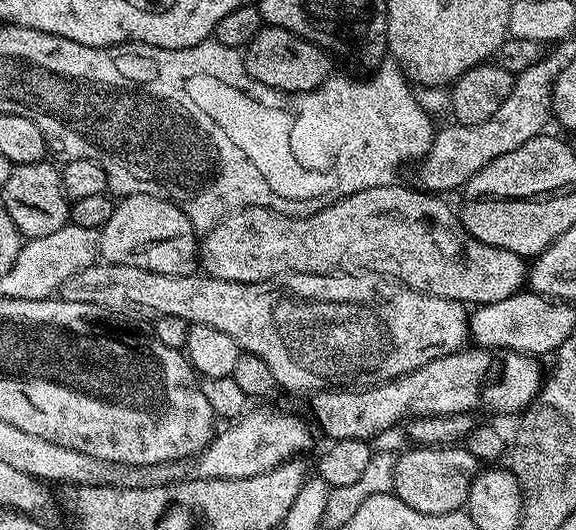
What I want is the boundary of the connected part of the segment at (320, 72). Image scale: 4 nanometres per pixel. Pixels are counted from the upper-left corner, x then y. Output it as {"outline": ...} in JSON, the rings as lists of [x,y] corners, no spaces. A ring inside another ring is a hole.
{"outline":[[[263,26],[244,49],[244,67],[256,82],[281,92],[311,92],[331,79],[329,51],[317,48],[312,42],[292,34],[292,30]]]}

